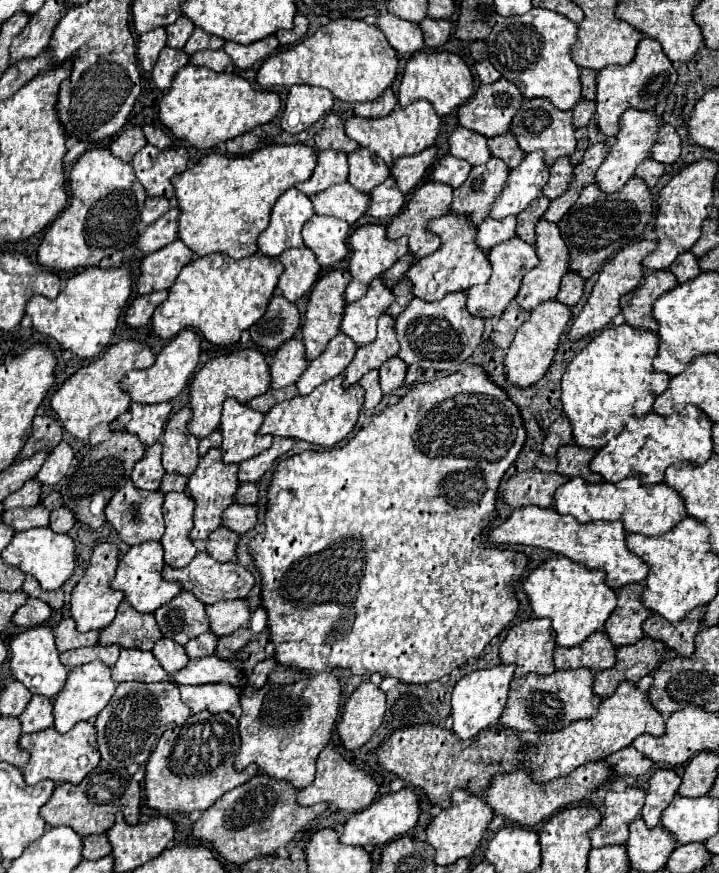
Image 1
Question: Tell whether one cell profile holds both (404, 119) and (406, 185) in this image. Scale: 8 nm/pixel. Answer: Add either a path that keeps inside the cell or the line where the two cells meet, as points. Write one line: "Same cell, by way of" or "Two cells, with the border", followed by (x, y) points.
Two cells, with the border (389, 167), (392, 167), (392, 164), (402, 156), (419, 154), (422, 150), (431, 148), (434, 145)

